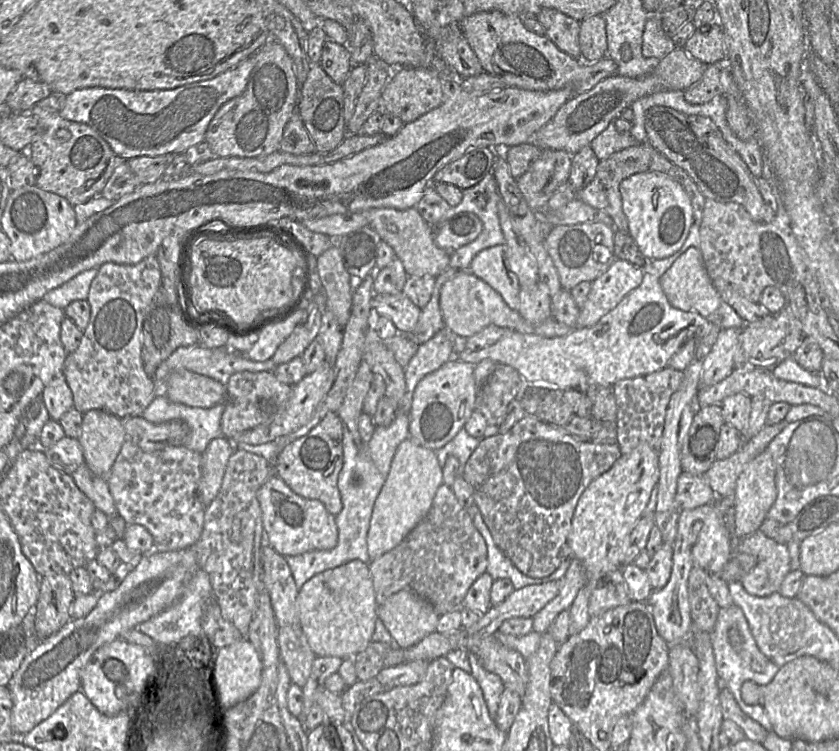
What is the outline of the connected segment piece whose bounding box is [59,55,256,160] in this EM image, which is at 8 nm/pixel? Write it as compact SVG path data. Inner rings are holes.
M254 55L214 78L189 83L174 89L128 90L88 87L66 96L59 114L67 120L93 128L118 158L156 157L183 154L189 147L205 141L207 127L227 101L242 94L255 66Z

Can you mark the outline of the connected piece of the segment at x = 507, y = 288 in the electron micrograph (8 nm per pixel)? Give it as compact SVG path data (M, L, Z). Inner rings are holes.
M506 243L477 253L469 270L498 292L511 309L518 310L520 285L516 274L510 268Z

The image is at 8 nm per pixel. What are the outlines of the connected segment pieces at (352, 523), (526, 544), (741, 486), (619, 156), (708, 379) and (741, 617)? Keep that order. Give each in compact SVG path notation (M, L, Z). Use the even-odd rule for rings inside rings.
M399 410L390 426L375 428L368 444L363 443L363 445L357 446L347 427L343 426L343 467L337 481L343 507L341 512L335 516L338 543L332 550L318 550L296 556L284 556L298 590L313 576L352 560L360 560L370 566L372 561L367 550L367 534L373 506L385 483L396 450L407 438L410 438L409 414Z
M525 415L507 432L480 439L463 468L463 477L471 486L474 503L499 549L526 576L544 578L551 575L565 559L572 558L567 538L581 494L621 455L617 443L579 441L563 428Z
M768 447L750 461L737 479L734 494L734 555L736 541L759 529L775 502L777 488L775 483L775 465Z
M643 142L636 146L625 148L612 154L608 158L601 160L598 164L594 178L586 187L576 193L576 198L579 198L581 201L594 208L606 212L615 222L616 231L628 233L628 220L622 208L622 200L619 189L620 183L622 180L633 174L650 171L664 173L681 184L690 198L694 221L700 226L706 197L701 193L696 183L686 171L667 159L649 142Z
M723 328L704 358L699 389L714 385L728 377L734 369L734 355L742 329Z
M733 605L729 608L720 608L714 629L710 634L717 675L733 695L740 709L751 719L762 725L767 731L772 731L771 722L762 705L746 704L741 696L741 687L744 682L752 681L759 686L765 686L772 681L779 667L769 660L758 648L751 633L747 619L740 607ZM731 627L736 627L741 633L743 644L740 651L734 650L728 641L727 632Z

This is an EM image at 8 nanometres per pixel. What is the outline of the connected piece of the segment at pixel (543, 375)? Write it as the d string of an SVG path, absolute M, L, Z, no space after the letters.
M645 272L641 284L592 326L575 328L565 336L554 338L508 331L492 345L477 351L465 349L455 354L454 357L472 364L477 364L484 359L491 359L496 363L513 367L527 382L527 385L552 389L577 389L585 393L585 390L593 384L612 387L619 380L643 376L665 368L671 357L681 349L687 340L704 337L712 329L712 324L697 312L683 311L673 307L662 290L659 278Z

